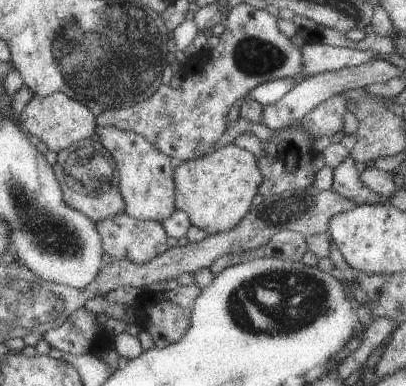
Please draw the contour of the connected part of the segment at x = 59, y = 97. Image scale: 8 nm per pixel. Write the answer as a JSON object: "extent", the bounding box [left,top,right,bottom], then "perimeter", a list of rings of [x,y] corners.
{"extent":[19,91,98,151],"perimeter":[[[57,91],[47,96],[34,95],[19,114],[21,128],[27,134],[35,135],[37,139],[47,145],[49,151],[59,151],[91,137],[98,127],[97,114],[77,99]]]}

